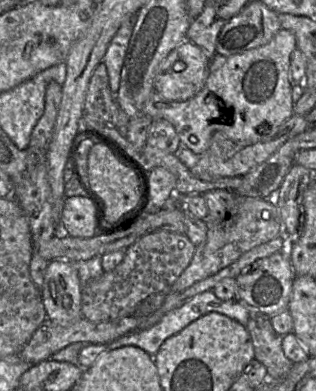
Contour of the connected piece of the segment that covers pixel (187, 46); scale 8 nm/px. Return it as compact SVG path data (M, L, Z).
M185 38L160 63L154 90L168 102L183 102L194 97L205 85L211 60Z

